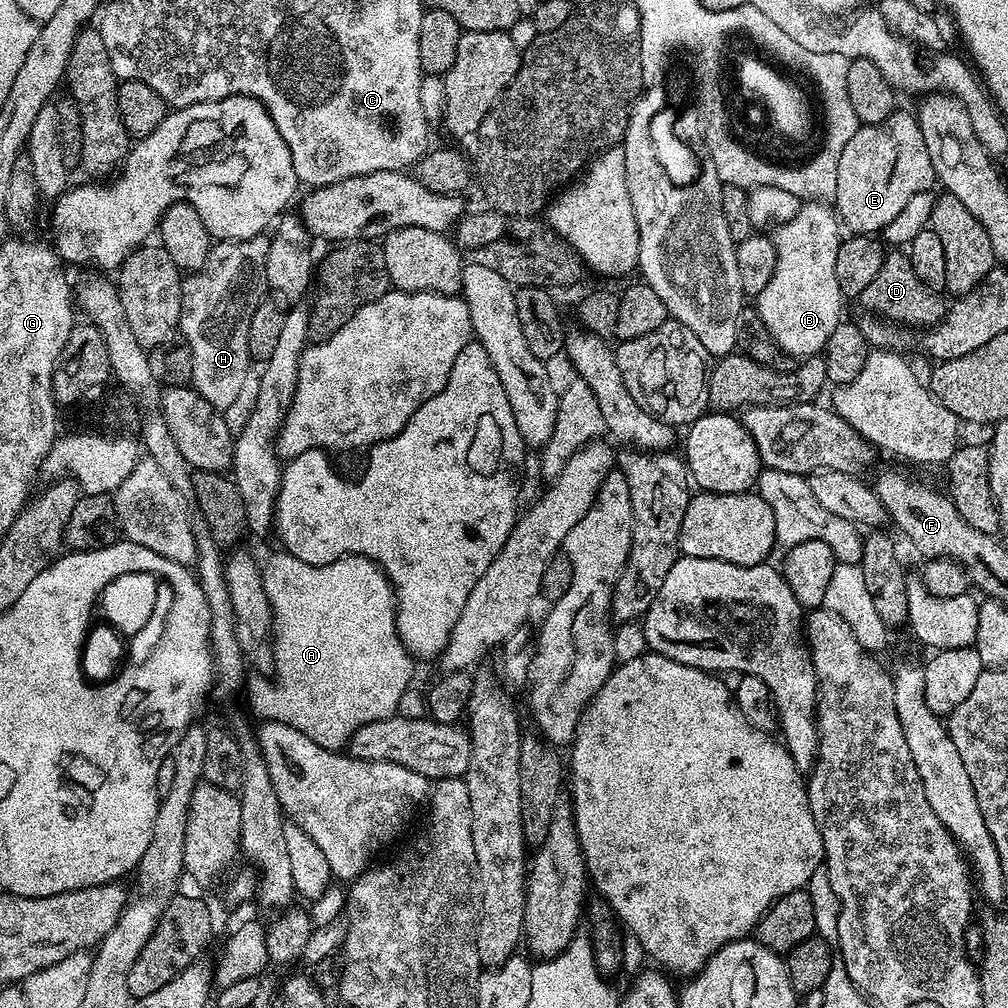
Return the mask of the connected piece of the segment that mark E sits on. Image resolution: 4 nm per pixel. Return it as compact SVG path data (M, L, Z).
M893 110L882 122L860 124L842 150L834 211L849 233L880 234L914 194L929 191L936 183L934 166L930 166L930 154L926 142L922 142L922 130L915 115L911 111Z

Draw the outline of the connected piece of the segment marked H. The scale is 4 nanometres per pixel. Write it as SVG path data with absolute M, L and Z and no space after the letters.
M261 234L249 240L221 240L208 249L206 262L197 272L185 275L180 286L180 327L179 335L190 346L192 355L191 387L196 389L206 402L215 408L228 410L228 407L244 392L248 380L248 331L254 310L266 296L266 254L267 235Z

